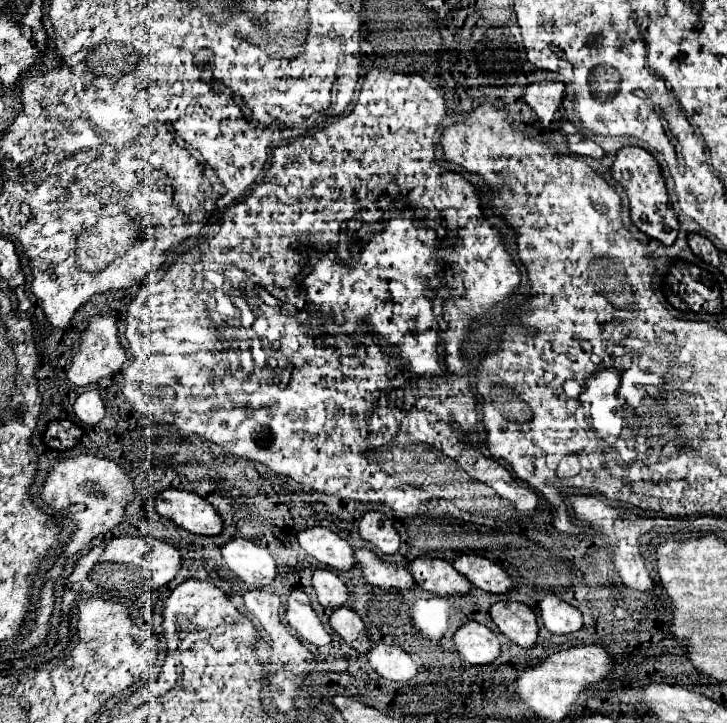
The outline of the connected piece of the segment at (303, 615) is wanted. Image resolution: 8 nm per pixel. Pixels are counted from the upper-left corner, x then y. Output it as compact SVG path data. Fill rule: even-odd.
M301 590L291 592L287 600L287 624L311 646L325 646L333 640L333 634L325 630L319 614L313 610L309 596Z

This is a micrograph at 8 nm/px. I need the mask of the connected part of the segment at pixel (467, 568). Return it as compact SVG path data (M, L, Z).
M461 554L453 560L453 566L465 574L475 588L481 588L485 592L493 594L505 594L515 590L515 584L511 582L509 574L495 562L477 556L477 554Z

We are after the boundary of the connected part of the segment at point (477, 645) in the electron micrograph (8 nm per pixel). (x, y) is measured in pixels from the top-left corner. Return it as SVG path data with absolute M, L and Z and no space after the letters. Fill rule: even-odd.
M469 622L463 628L459 628L453 640L459 656L473 666L493 664L501 654L501 644L495 632L477 622Z

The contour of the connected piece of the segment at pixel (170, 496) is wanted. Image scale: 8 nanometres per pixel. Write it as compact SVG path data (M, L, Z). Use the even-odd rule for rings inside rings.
M169 488L161 492L153 504L161 516L193 534L217 536L223 532L223 518L199 494Z

